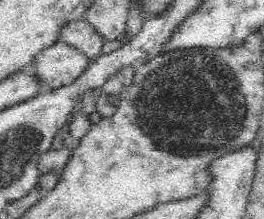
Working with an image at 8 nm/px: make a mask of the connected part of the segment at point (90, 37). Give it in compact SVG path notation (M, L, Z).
M83 18L67 23L63 27L58 41L74 47L77 51L92 58L98 57L103 47L103 42L97 36L97 32Z

